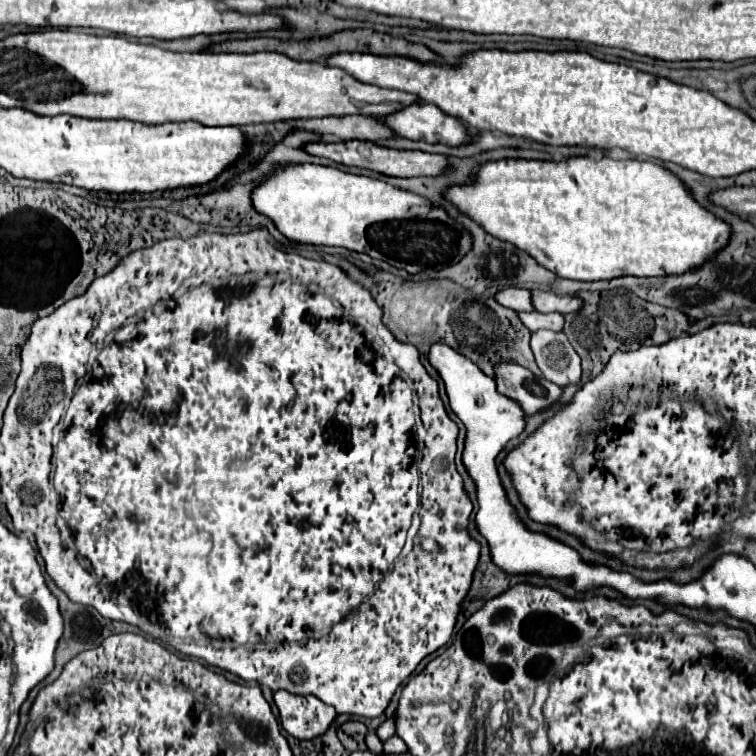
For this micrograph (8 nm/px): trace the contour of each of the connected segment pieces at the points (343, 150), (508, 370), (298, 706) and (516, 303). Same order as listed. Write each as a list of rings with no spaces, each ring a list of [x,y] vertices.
[[[348,140],[348,142],[308,142],[302,146],[304,152],[312,154],[312,156],[320,156],[320,158],[328,158],[334,160],[338,164],[346,164],[346,166],[358,166],[358,168],[368,168],[386,176],[402,176],[402,178],[410,178],[410,176],[438,176],[444,172],[446,168],[446,158],[440,154],[428,154],[428,152],[420,152],[420,150],[396,150],[396,148],[384,148],[378,146],[374,142],[368,140]]]
[[[500,364],[494,378],[500,392],[518,400],[528,416],[550,408],[562,396],[560,386],[534,376],[530,370],[518,364]]]
[[[286,690],[274,692],[274,702],[280,710],[282,728],[298,740],[314,740],[330,728],[336,718],[336,710],[316,696],[298,696]]]
[[[508,288],[496,294],[496,300],[516,312],[532,312],[532,292],[522,288]]]

